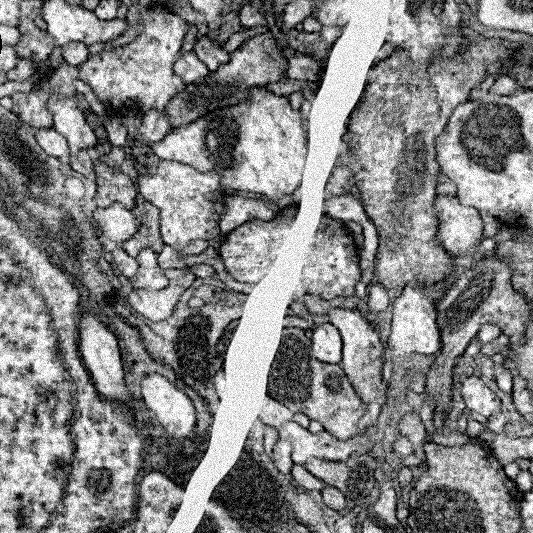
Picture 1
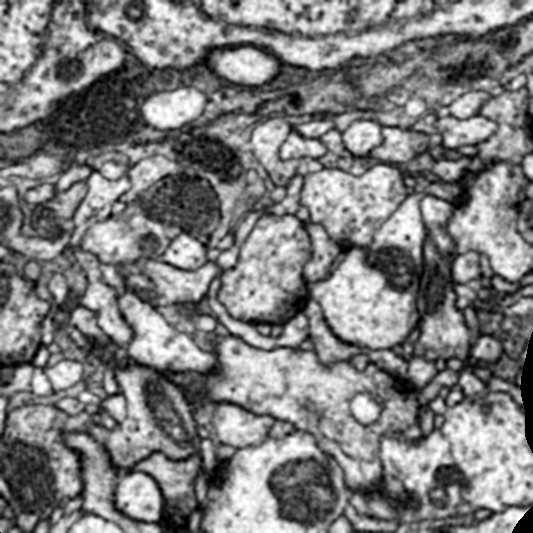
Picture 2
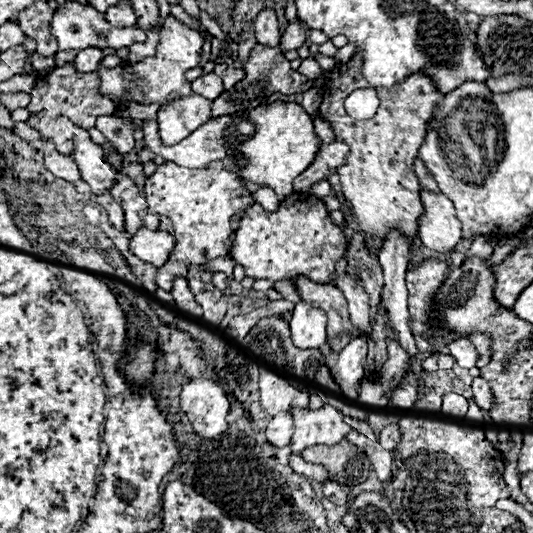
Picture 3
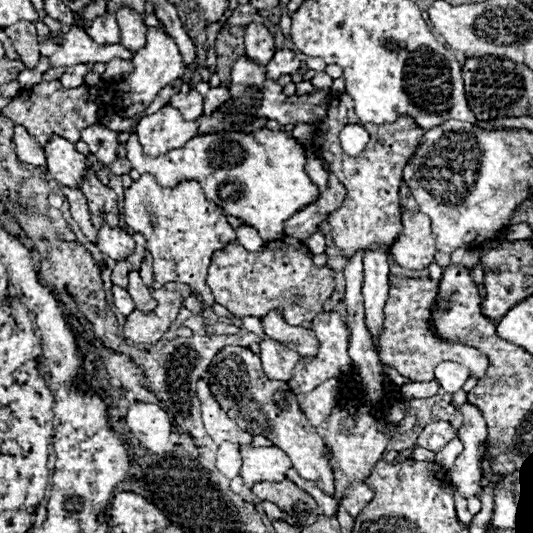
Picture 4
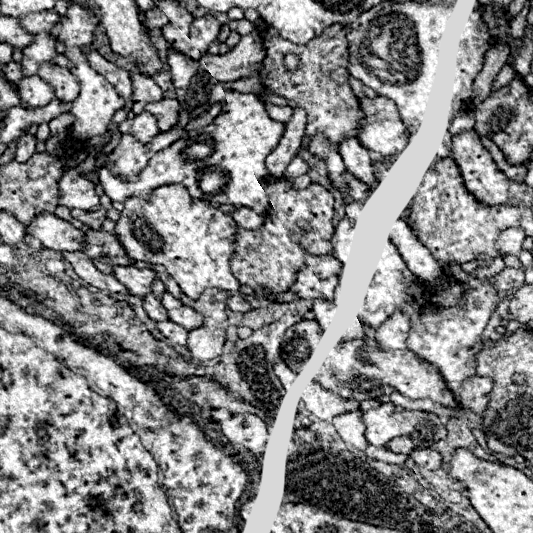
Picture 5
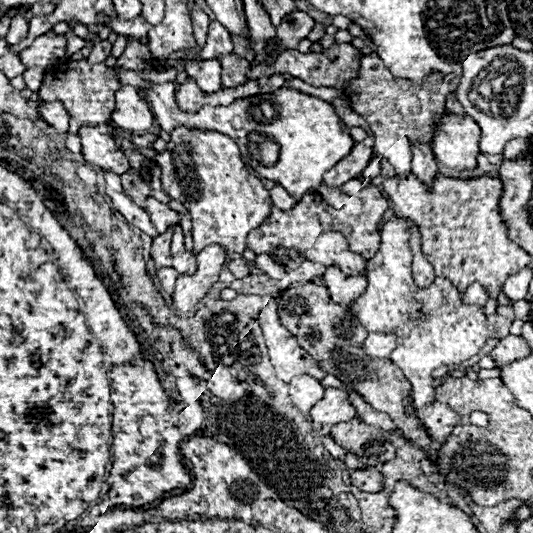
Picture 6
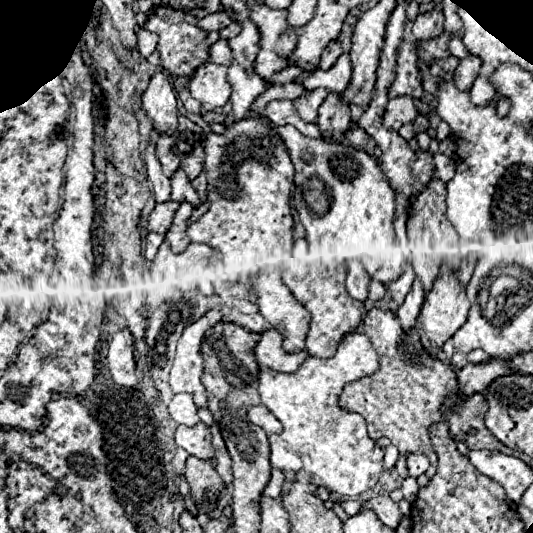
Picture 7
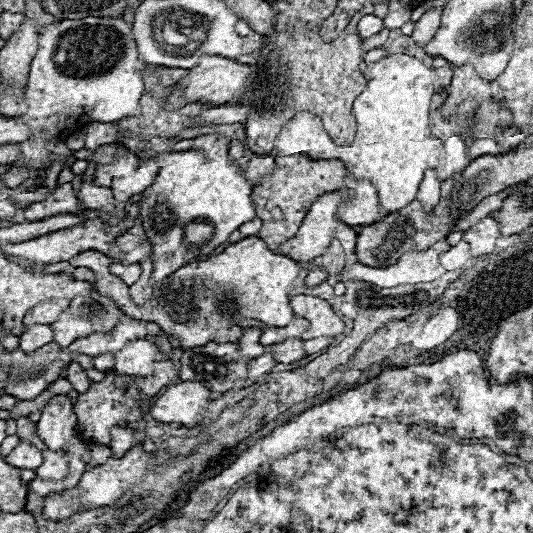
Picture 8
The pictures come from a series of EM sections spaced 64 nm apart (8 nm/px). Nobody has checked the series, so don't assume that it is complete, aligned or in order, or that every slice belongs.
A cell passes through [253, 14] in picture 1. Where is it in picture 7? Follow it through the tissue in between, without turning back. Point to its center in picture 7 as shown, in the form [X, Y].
[408, 81]

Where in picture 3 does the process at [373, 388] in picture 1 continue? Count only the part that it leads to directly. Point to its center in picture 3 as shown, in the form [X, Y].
[331, 299]

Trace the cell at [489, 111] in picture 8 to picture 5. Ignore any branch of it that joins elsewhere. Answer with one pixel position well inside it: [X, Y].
[474, 394]

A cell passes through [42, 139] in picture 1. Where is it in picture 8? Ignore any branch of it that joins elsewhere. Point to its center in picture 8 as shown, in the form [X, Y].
[121, 442]

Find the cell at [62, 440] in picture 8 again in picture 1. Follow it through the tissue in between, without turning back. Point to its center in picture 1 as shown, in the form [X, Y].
[2, 60]

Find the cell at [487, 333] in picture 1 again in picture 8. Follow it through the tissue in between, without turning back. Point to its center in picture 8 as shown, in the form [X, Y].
[366, 26]

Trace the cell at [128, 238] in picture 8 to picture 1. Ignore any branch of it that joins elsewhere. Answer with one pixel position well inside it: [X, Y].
[212, 55]

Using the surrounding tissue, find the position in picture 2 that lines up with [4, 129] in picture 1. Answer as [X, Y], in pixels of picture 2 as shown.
[496, 67]

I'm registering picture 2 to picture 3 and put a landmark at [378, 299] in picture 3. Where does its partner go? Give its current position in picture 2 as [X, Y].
[183, 335]

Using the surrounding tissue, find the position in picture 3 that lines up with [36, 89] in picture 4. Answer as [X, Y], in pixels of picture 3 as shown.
[52, 74]

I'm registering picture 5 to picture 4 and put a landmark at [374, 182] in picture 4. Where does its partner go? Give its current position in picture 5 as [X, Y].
[325, 93]

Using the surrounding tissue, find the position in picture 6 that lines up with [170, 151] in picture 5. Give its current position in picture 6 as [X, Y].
[228, 106]

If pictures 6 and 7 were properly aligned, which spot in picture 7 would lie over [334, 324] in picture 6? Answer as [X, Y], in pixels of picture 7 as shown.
[236, 374]

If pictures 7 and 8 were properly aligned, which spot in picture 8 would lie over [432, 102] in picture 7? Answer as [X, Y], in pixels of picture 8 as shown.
[42, 175]

